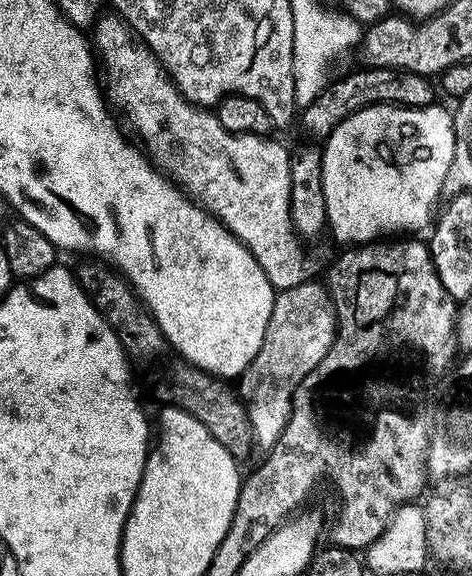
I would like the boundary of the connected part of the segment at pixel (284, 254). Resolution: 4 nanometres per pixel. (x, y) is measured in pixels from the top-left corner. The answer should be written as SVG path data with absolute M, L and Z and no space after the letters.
M99 17L92 30L92 46L100 59L104 94L109 105L115 111L122 110L123 116L130 121L131 128L138 133L137 141L144 147L151 163L183 194L193 198L213 218L220 219L249 248L275 291L296 288L296 284L311 281L313 274L310 273L314 266L309 256L302 251L303 243L290 219L290 150L273 142L270 136L228 132L228 128L220 124L217 113L193 106L174 87L174 81L158 63L158 57L142 45L134 31L121 18L106 17Z

